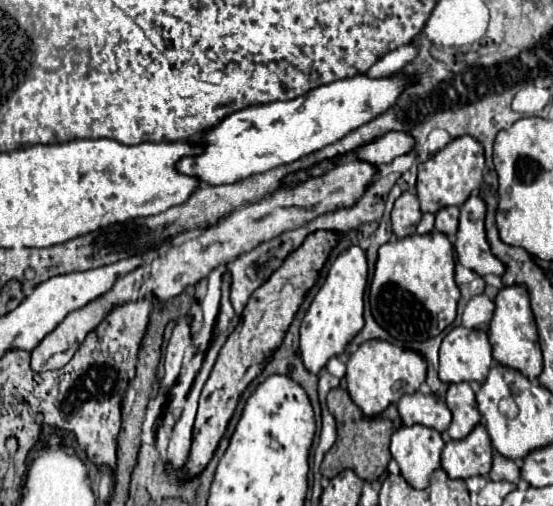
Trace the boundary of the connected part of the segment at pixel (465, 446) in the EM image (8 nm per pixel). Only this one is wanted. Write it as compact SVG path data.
M477 425L465 439L447 441L441 453L441 465L451 479L487 475L491 469L491 441L487 429Z

